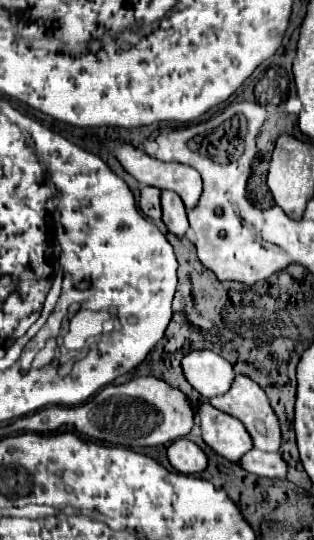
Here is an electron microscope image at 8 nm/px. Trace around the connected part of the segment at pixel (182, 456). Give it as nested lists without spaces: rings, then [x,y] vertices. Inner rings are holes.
[[[178,439],[168,447],[168,461],[180,473],[202,473],[206,469],[204,451],[190,439]]]

